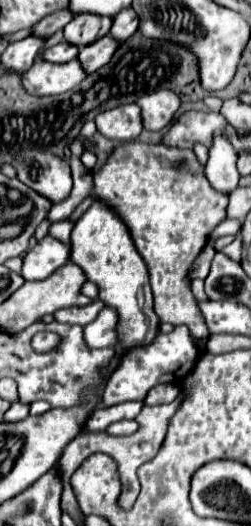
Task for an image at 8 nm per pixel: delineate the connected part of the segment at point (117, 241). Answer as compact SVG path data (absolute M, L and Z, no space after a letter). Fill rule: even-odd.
M93 201L93 205L87 209L87 213L75 223L71 233L71 253L69 261L81 267L87 281L93 281L99 287L99 299L115 307L119 313L119 345L115 349L113 367L119 361L119 355L135 345L147 345L157 335L159 317L153 313L153 295L149 287L149 273L147 267L133 247L133 241L129 237L127 227L119 217L105 207L103 203Z

